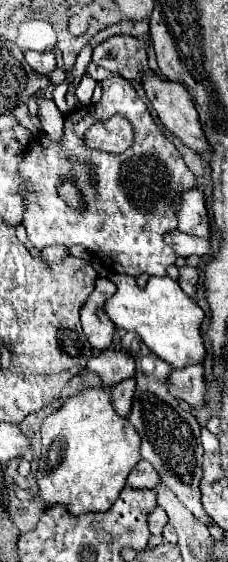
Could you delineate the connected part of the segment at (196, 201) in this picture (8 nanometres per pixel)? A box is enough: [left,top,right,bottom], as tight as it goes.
[176,190,210,238]

